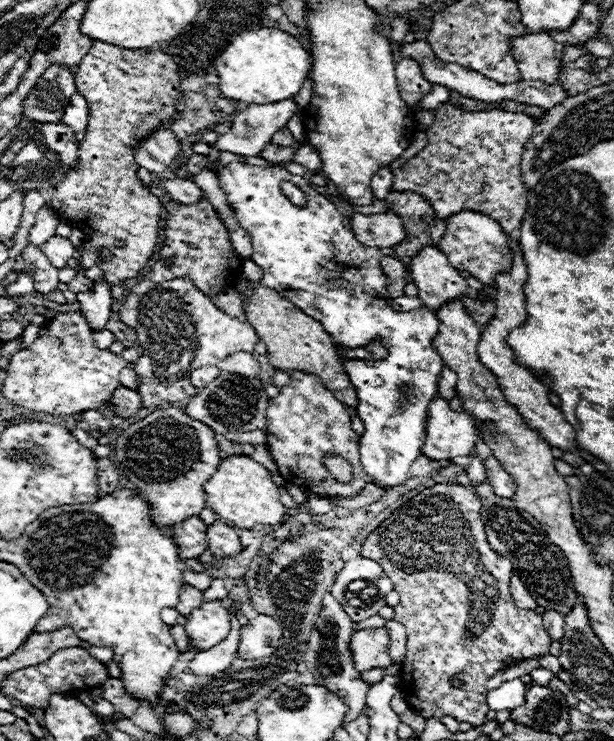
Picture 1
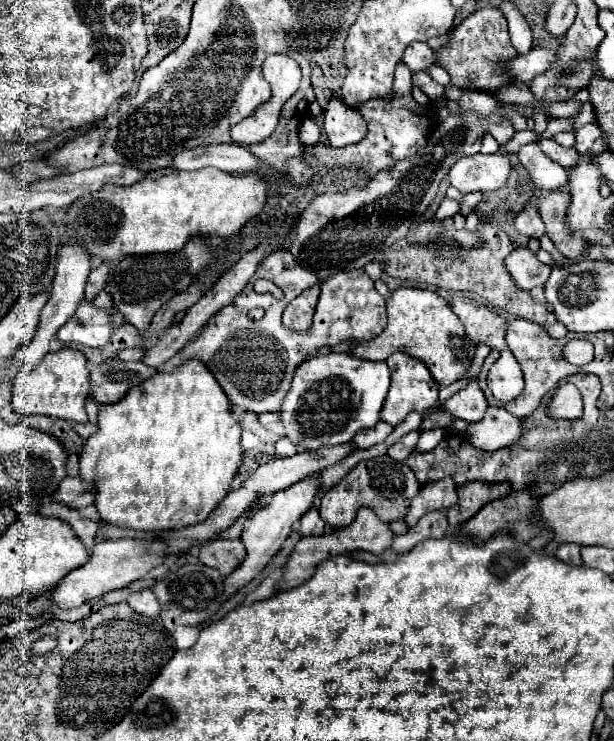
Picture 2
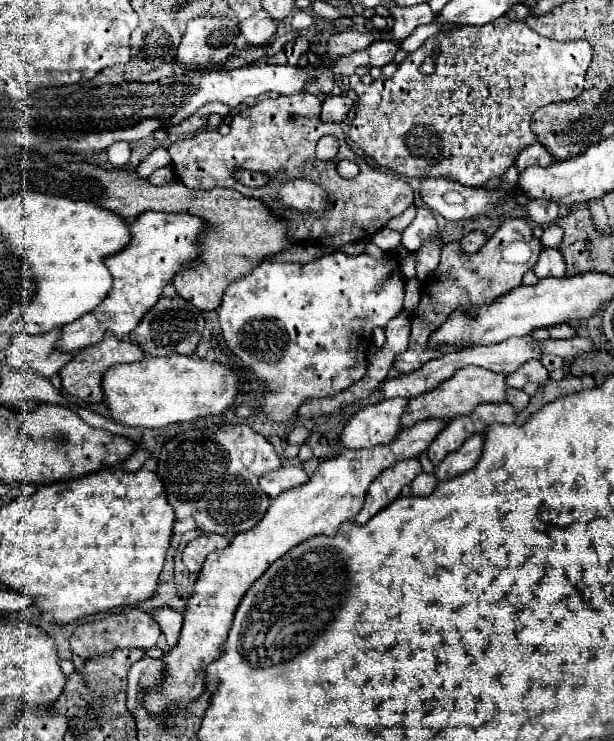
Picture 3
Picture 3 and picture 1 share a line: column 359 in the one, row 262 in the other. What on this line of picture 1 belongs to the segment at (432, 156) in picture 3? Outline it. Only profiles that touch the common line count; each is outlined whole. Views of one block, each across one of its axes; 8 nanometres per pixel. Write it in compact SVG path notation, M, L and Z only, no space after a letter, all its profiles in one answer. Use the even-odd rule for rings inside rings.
M96 40L88 54L82 58L76 76L76 90L86 98L90 106L90 118L86 128L86 138L78 142L78 166L66 174L66 178L54 188L54 196L50 200L50 206L54 206L54 212L60 214L60 218L68 220L74 228L80 228L84 232L84 270L92 266L100 266L104 272L104 278L110 284L116 284L118 280L130 280L136 278L138 272L144 268L144 264L150 260L156 244L158 244L158 222L160 222L160 200L138 182L136 170L138 164L134 162L134 146L136 142L148 134L154 128L160 128L166 122L160 122L162 116L172 112L172 108L178 104L178 98L182 96L180 90L180 78L178 78L178 66L174 64L172 56L160 52L160 50L120 50L118 46L110 46L106 42ZM116 240L124 242L124 248L116 246ZM92 248L110 248L114 252L114 258L100 260L100 256L94 256Z

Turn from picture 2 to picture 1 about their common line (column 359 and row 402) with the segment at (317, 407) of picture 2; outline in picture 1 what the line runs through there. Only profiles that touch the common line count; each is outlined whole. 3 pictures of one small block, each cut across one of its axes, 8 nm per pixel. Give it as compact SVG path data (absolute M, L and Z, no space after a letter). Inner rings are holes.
M230 162L224 170L218 172L220 186L228 194L228 202L236 214L236 220L244 230L248 230L252 238L252 260L262 266L262 280L260 284L266 288L274 288L291 301L302 314L312 316L322 324L328 332L332 344L336 348L358 348L370 344L378 338L386 350L386 360L344 360L342 366L356 388L358 396L358 416L364 422L364 434L360 438L360 462L366 472L374 478L380 486L398 486L408 480L408 472L412 462L420 456L420 448L426 438L426 416L428 404L438 394L438 374L442 372L444 364L442 358L436 354L432 342L438 334L438 318L426 310L424 306L410 312L396 312L390 302L390 294L386 290L386 276L380 268L382 252L378 248L368 248L360 244L352 230L342 224L342 214L328 202L322 194L318 194L310 182L302 176L290 174L286 168L260 168L250 166L244 162ZM288 180L302 188L308 196L308 206L298 208L294 206L280 190L280 182Z

